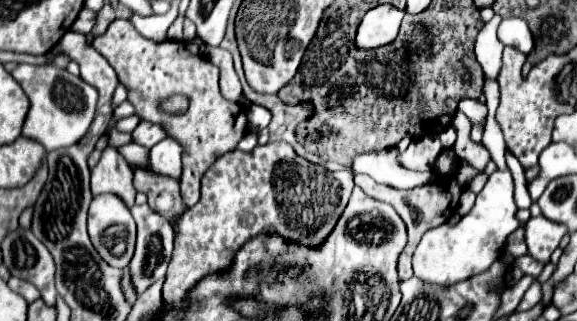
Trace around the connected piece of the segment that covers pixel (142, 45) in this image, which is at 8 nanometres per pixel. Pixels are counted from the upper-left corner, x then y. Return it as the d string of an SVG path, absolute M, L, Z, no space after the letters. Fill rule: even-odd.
M114 20L104 34L94 38L92 46L110 62L120 82L128 88L128 100L136 106L136 114L142 120L160 124L168 136L182 142L180 194L186 206L194 206L200 200L202 174L222 154L236 150L238 142L248 134L248 118L242 106L220 94L218 68L206 56L192 54L186 42L164 40L158 44L144 38L128 20ZM174 94L188 98L186 112L170 114L160 108L160 104Z

